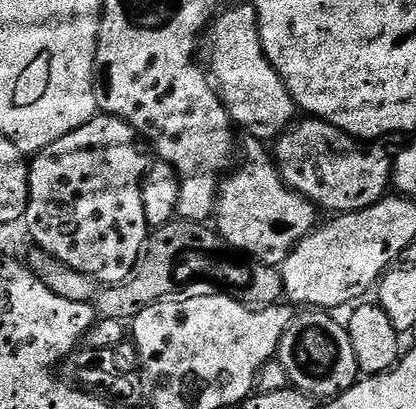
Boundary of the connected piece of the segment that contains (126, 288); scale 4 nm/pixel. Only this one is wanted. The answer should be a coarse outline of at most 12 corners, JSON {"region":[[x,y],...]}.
{"region":[[209,225],[147,237],[126,279],[97,295],[125,323],[193,278],[249,310],[284,298],[282,272],[247,260]]}

